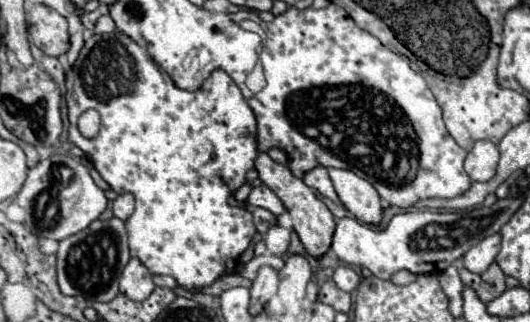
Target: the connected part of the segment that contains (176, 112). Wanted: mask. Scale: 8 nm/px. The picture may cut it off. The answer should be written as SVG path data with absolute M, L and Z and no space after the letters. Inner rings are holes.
M116 30L112 34L94 34L92 38L88 38L84 42L84 48L80 50L78 60L74 62L74 66L66 72L66 104L68 104L68 120L70 120L70 130L68 130L68 138L70 144L78 146L86 156L90 156L94 168L100 172L100 176L110 184L110 188L118 194L130 192L136 198L136 210L134 214L126 220L126 230L130 236L130 256L140 260L152 274L168 274L174 276L178 286L186 288L188 292L200 292L206 286L212 286L214 280L218 280L220 276L226 274L234 274L238 270L240 264L240 256L242 252L250 246L252 236L256 234L256 228L252 224L252 212L248 208L242 208L234 202L234 192L238 190L238 186L242 186L246 182L246 172L254 168L254 160L258 156L258 136L256 136L256 116L252 112L252 108L248 106L248 102L244 100L240 88L234 84L234 80L224 72L224 70L214 70L204 84L198 90L182 90L174 84L174 80L152 60L152 56L140 48L130 36L126 36L124 32ZM94 108L100 114L102 126L100 132L94 138L84 138L78 130L78 118L82 112Z

